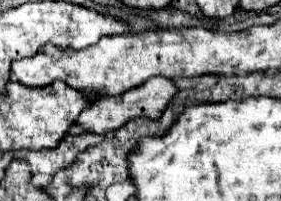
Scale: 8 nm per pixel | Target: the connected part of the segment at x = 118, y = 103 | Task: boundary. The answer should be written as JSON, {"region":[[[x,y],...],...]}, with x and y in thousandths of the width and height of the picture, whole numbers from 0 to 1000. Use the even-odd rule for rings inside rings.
{"region":[[[537,383],[530,403],[516,403],[509,423],[480,433],[480,443],[459,443],[445,453],[438,473],[416,473],[416,483],[359,483],[352,502],[324,512],[324,532],[310,532],[281,592],[274,592],[274,622],[310,642],[310,652],[331,652],[331,662],[388,662],[388,652],[409,652],[423,642],[431,622],[488,592],[488,582],[530,582],[530,592],[566,592],[573,562],[594,542],[609,483],[637,453],[637,433],[609,403],[609,393],[587,393],[587,383]]]}

